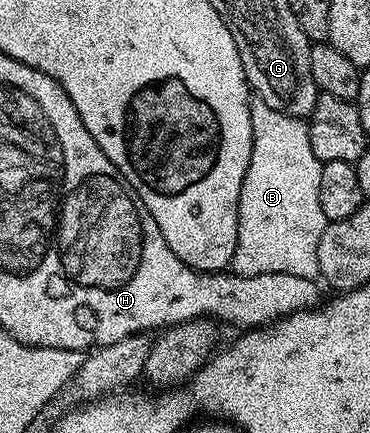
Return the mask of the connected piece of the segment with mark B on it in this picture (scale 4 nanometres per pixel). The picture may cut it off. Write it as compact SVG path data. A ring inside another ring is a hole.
M255 100L251 104L253 120L253 152L249 156L249 168L241 184L239 201L239 227L237 248L230 269L241 275L261 276L273 272L289 272L289 276L319 278L317 244L321 244L321 232L325 232L328 221L321 212L321 168L323 163L309 144L309 128L302 118L294 118L285 112L269 108L269 104Z

